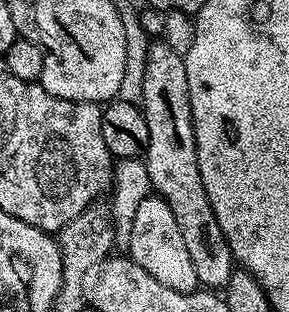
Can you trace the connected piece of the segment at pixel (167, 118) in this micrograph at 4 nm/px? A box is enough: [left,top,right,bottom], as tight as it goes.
[139,42,235,290]

